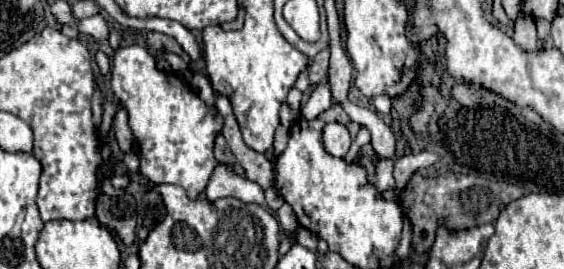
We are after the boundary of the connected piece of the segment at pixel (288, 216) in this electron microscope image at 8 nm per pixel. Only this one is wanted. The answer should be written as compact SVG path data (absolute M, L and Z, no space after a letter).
M283 203L283 207L277 211L277 219L279 219L279 225L283 231L293 231L297 227L297 217L289 203Z

